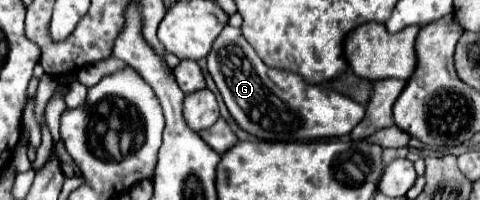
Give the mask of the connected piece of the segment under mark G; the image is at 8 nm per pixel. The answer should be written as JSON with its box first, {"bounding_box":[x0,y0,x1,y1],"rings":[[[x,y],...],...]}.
{"bounding_box":[207,25,365,141],"rings":[[[225,25],[215,39],[207,55],[207,69],[237,125],[263,141],[343,137],[349,135],[365,115],[365,105],[327,85],[307,85],[299,75],[267,67],[243,37],[241,29],[231,25]]]}

